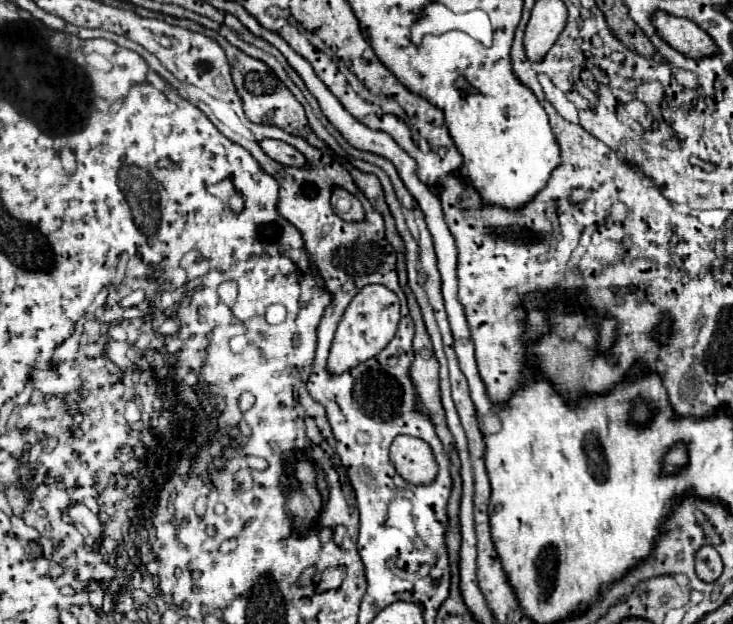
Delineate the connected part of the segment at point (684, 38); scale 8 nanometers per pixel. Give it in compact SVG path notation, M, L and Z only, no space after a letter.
M653 12L651 22L657 34L677 52L689 58L703 58L715 54L713 40L691 20L667 12Z

